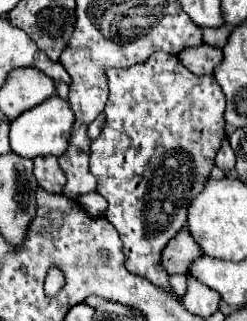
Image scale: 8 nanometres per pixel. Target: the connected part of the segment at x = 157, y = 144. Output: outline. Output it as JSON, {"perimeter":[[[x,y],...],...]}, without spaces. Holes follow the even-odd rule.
{"perimeter":[[[161,52],[143,64],[107,70],[107,82],[107,122],[91,144],[91,174],[97,178],[97,192],[109,202],[105,218],[123,240],[125,268],[173,294],[169,274],[159,266],[159,254],[185,228],[189,200],[203,190],[215,164],[213,158],[225,138],[225,94],[213,76],[195,76],[177,56]],[[171,154],[183,154],[191,162],[195,182],[175,198],[167,198],[167,194],[151,198],[151,178],[155,178],[159,162]]]}

